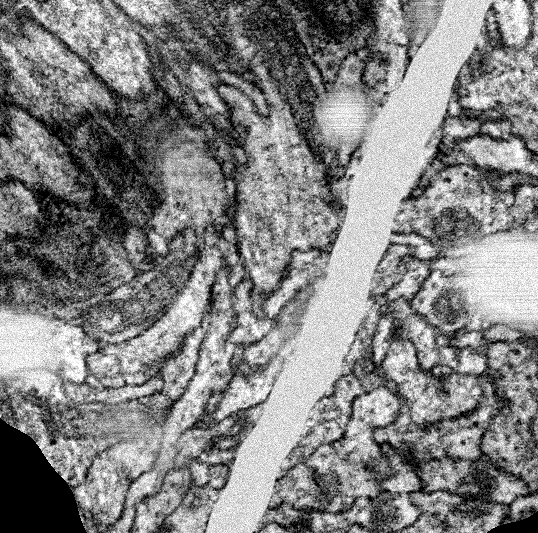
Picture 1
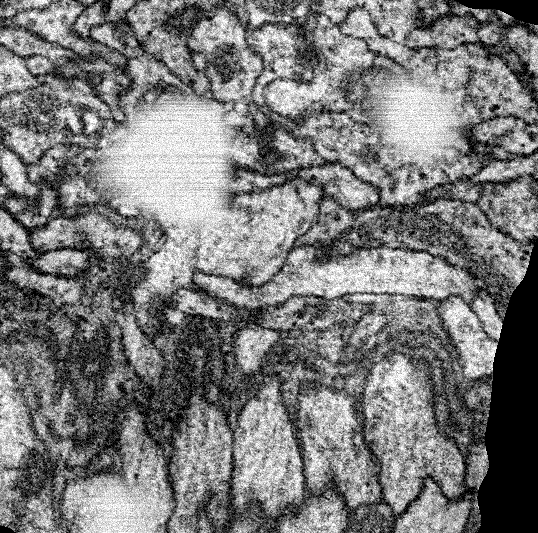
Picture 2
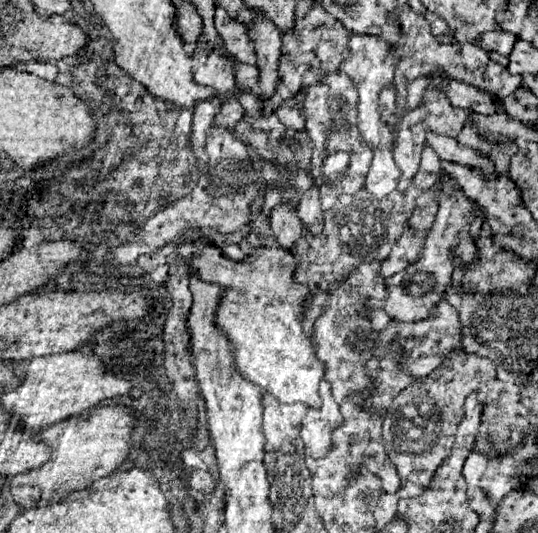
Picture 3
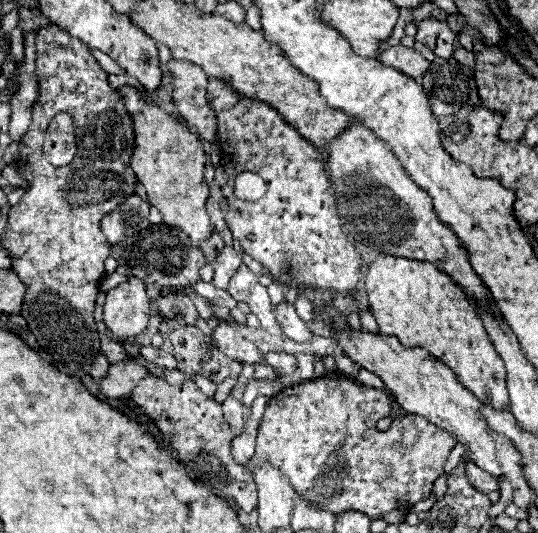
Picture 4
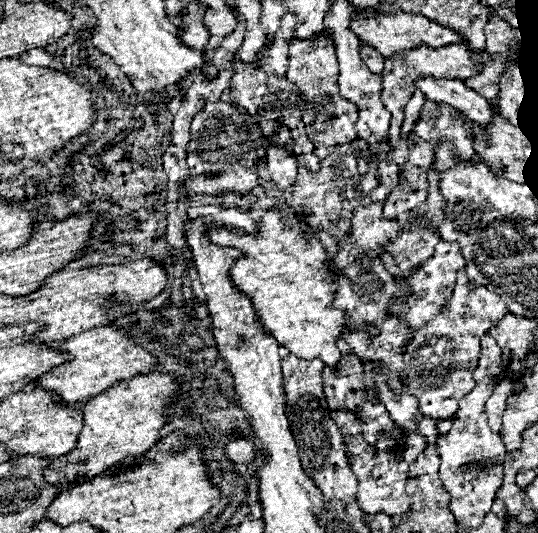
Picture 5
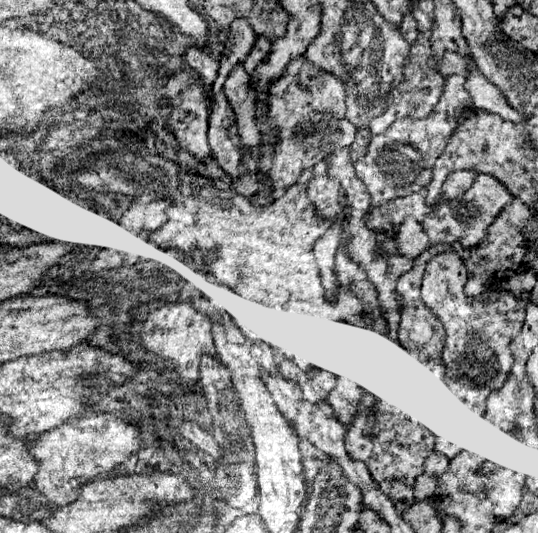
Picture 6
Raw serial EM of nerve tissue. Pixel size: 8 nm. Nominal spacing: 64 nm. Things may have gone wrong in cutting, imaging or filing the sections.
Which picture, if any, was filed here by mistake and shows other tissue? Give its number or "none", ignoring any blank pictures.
4

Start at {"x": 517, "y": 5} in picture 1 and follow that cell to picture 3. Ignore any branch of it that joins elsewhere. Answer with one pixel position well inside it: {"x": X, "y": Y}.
{"x": 190, "y": 25}

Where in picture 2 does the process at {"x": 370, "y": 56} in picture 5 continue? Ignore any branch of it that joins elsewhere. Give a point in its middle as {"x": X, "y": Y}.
{"x": 38, "y": 64}

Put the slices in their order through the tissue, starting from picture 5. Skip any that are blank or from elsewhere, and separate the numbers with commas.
5, 3, 2, 6, 1

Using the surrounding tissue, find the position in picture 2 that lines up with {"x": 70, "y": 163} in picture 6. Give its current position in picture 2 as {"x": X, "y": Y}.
{"x": 77, "y": 429}

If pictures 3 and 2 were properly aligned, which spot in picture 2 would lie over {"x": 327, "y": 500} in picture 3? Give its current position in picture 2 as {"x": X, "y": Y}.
{"x": 424, "y": 190}

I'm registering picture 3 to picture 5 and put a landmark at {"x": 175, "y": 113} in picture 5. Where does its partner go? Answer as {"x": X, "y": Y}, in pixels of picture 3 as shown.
{"x": 190, "y": 146}

